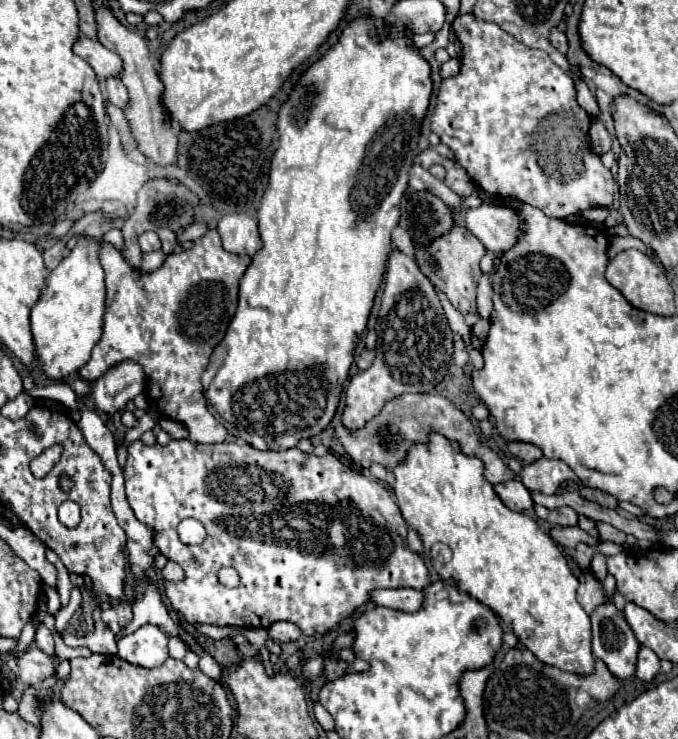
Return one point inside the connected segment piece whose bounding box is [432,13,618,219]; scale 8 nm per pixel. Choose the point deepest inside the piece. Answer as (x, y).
(503, 154)

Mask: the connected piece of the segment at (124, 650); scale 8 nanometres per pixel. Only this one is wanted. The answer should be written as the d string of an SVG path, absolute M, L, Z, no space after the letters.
M142 625L117 642L117 656L132 665L160 667L168 659L168 635L156 625Z

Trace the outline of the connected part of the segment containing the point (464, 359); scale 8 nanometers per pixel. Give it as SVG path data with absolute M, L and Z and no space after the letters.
M460 337L454 339L454 355L452 355L452 359L454 359L454 363L458 367L464 367L468 363L468 351L466 351L466 345L464 345L464 341Z

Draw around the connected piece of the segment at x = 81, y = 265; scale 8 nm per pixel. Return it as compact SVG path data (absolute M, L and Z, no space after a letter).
M82 237L68 257L48 275L46 289L38 303L32 307L32 335L36 343L36 357L44 375L64 379L84 367L92 355L94 345L102 337L102 323L106 311L104 271L98 259L100 241Z

